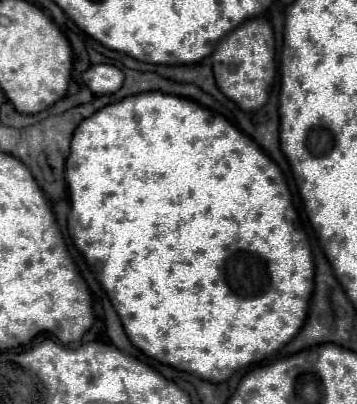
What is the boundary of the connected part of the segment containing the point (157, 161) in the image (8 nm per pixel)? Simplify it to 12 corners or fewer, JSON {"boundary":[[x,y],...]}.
{"boundary":[[185,97],[81,121],[69,235],[205,381],[304,325],[277,163]]}

